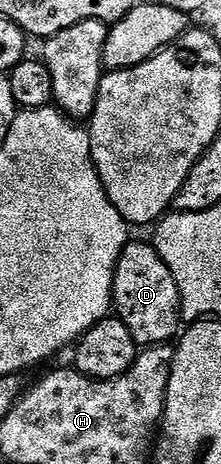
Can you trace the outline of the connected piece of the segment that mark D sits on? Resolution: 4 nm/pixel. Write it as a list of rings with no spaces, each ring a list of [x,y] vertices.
[[[129,241],[116,263],[116,280],[112,283],[114,314],[130,328],[138,344],[168,342],[182,330],[179,286],[172,269],[160,258],[151,241]]]

